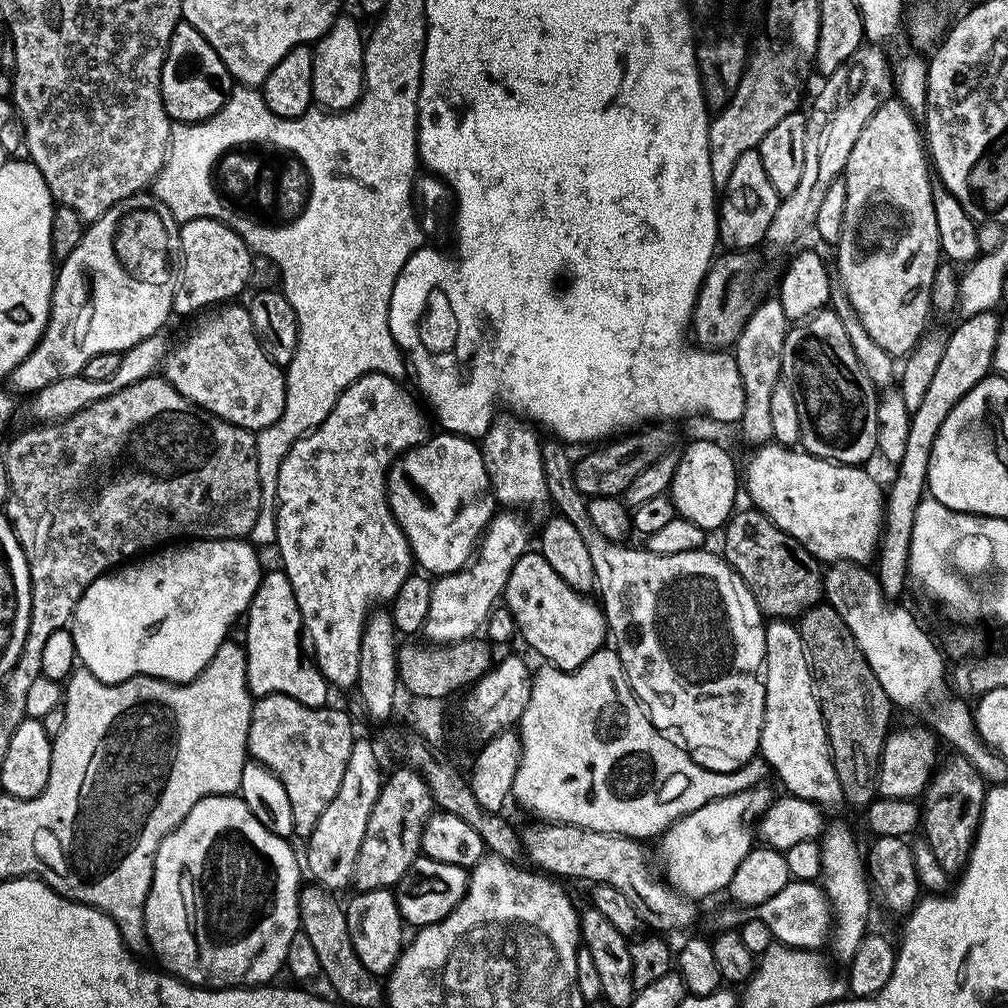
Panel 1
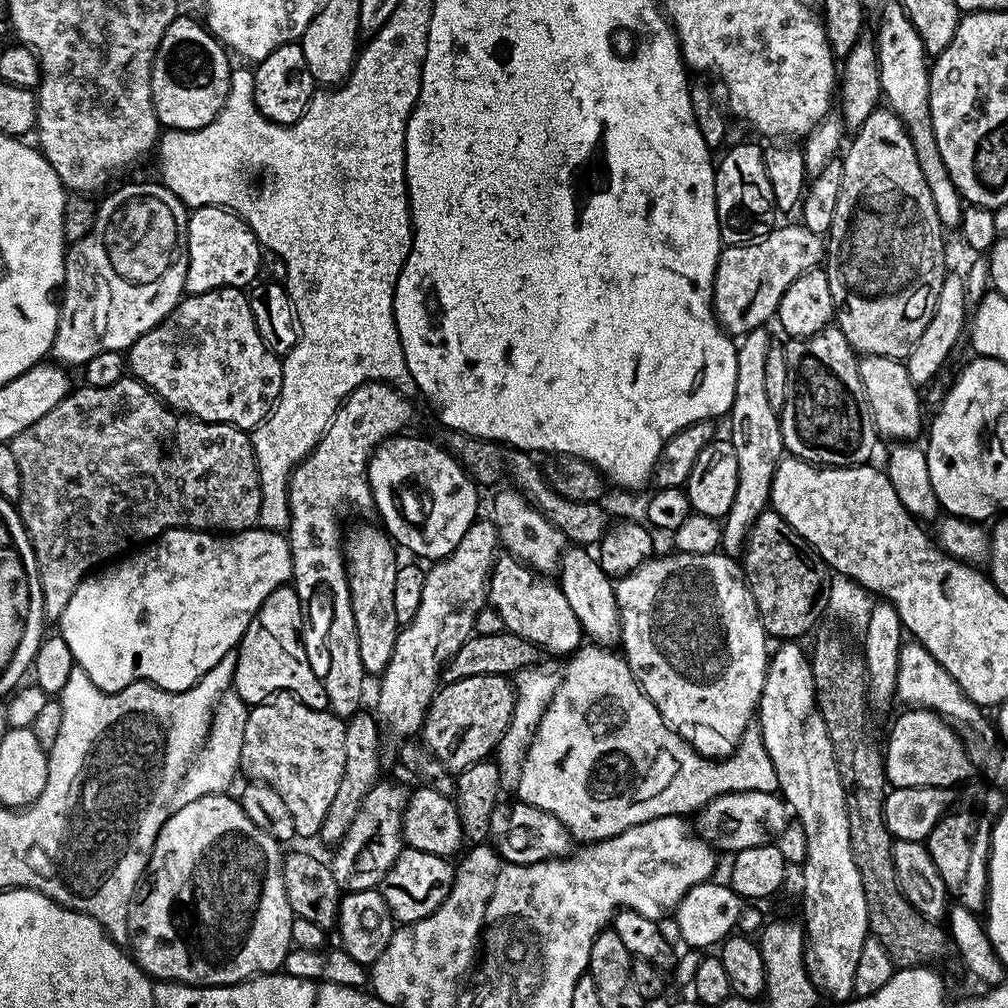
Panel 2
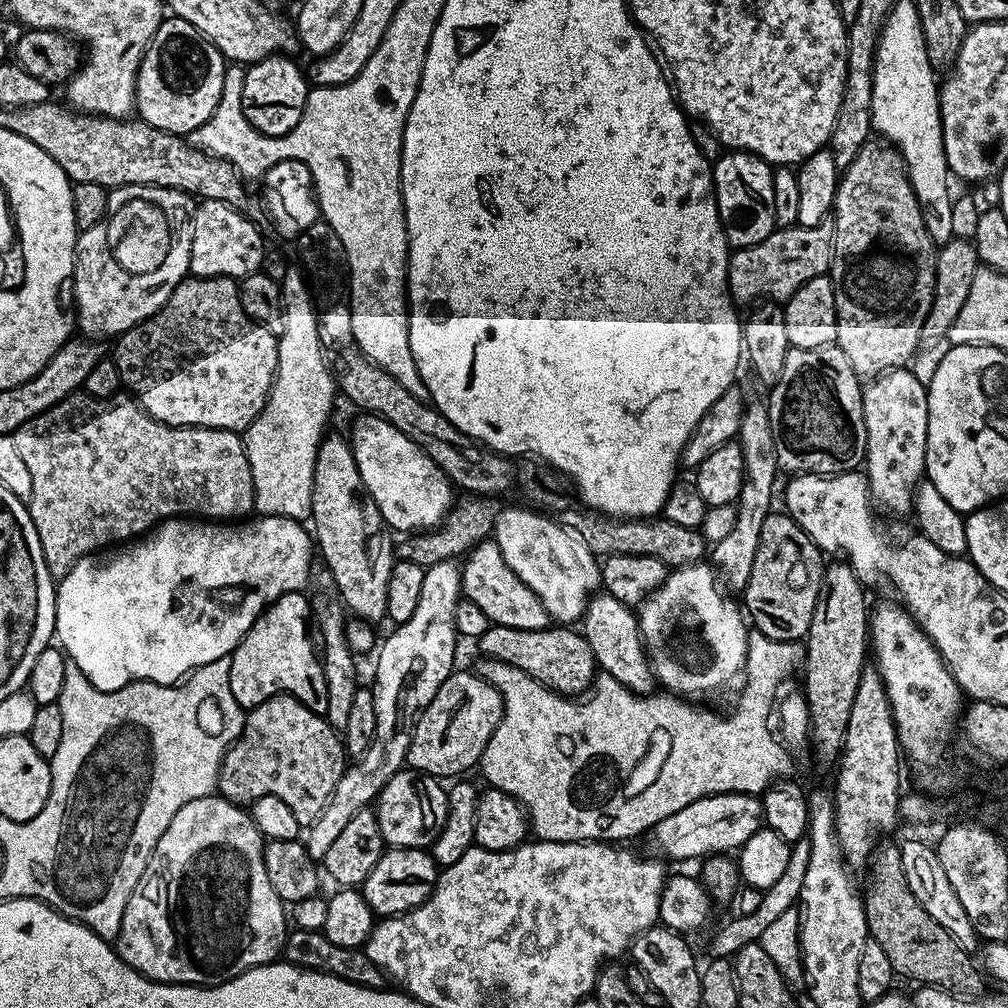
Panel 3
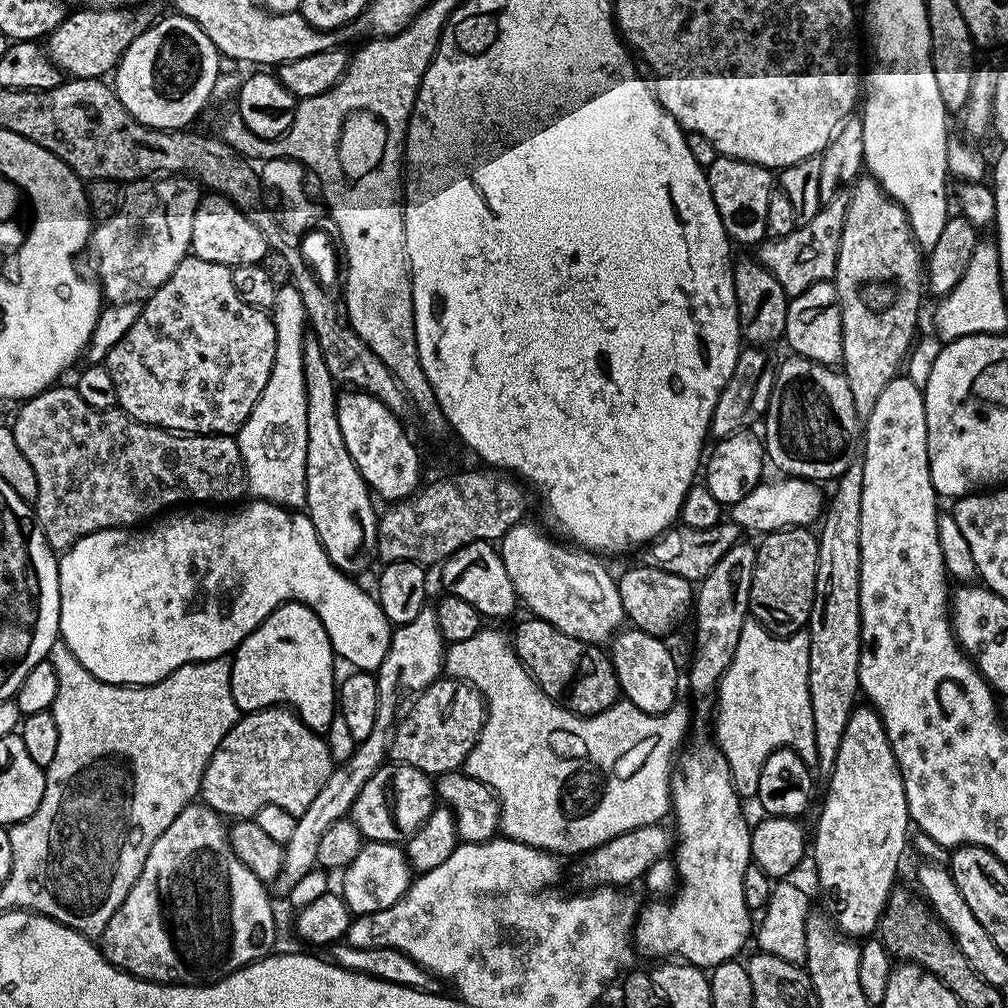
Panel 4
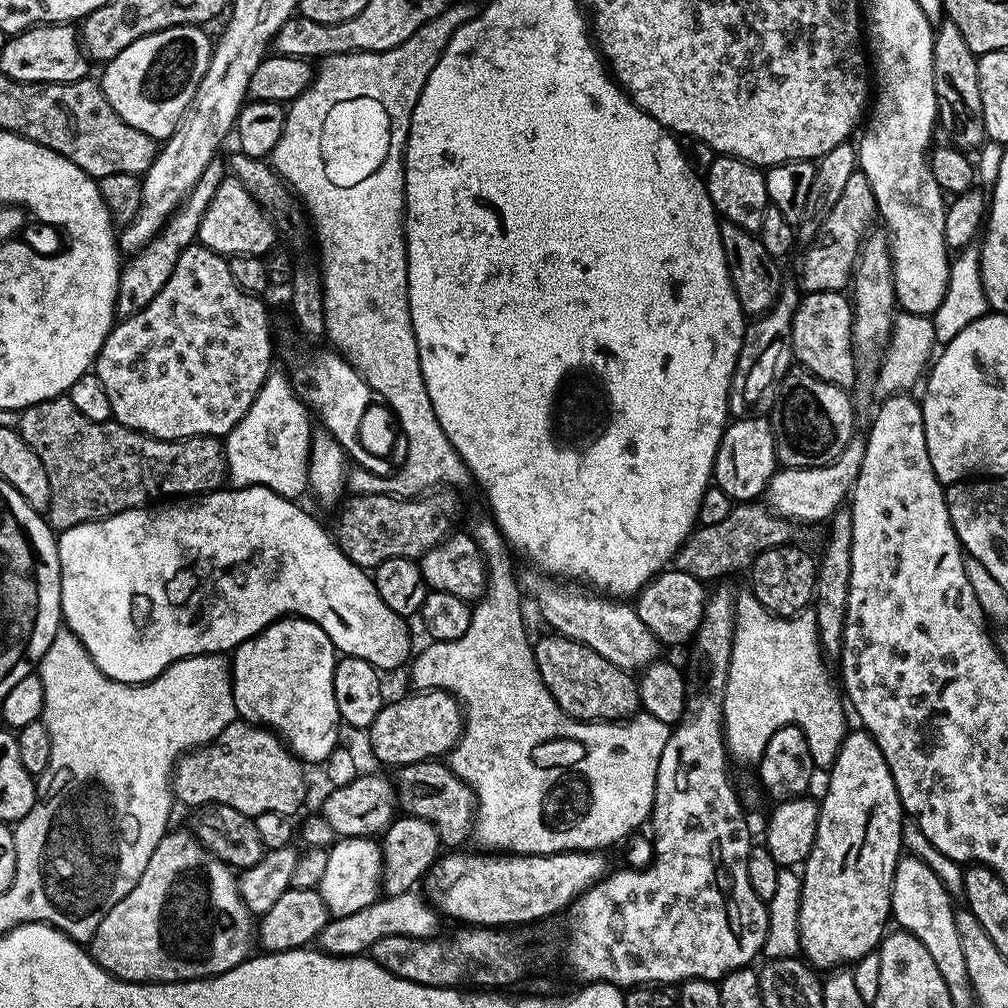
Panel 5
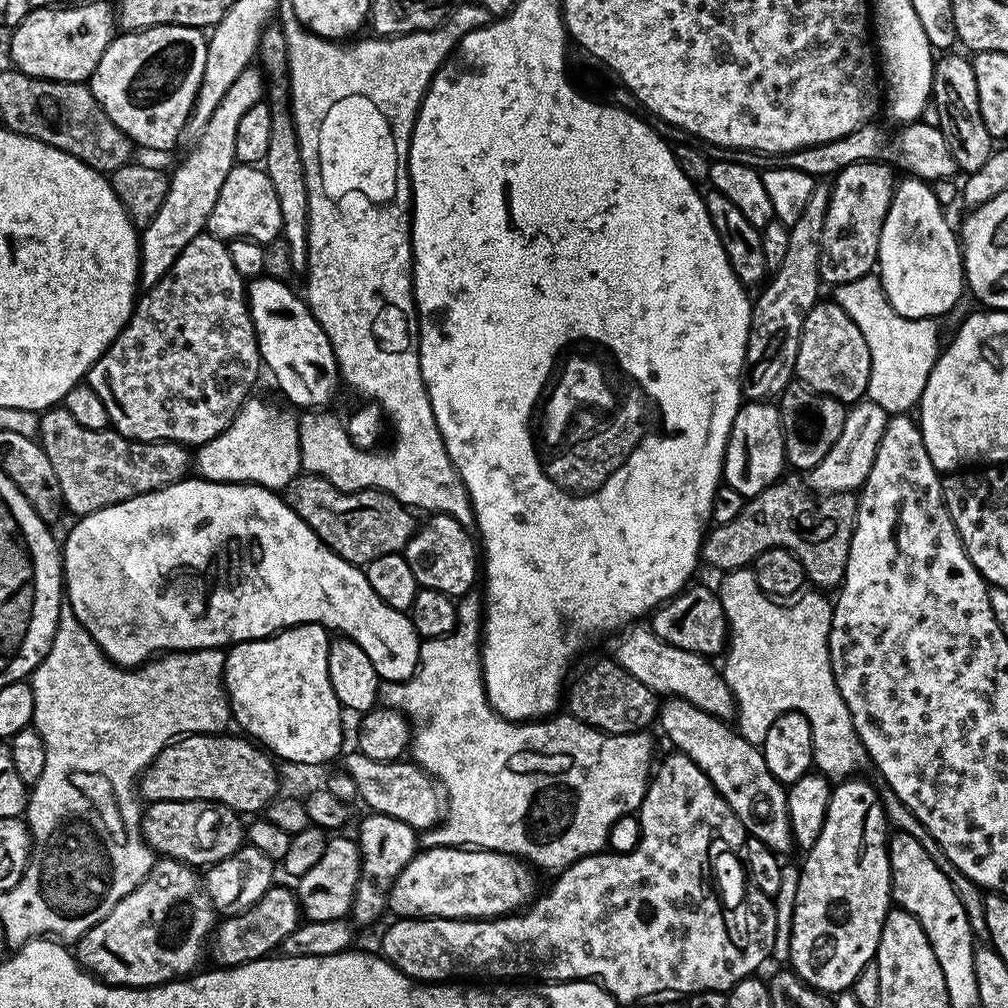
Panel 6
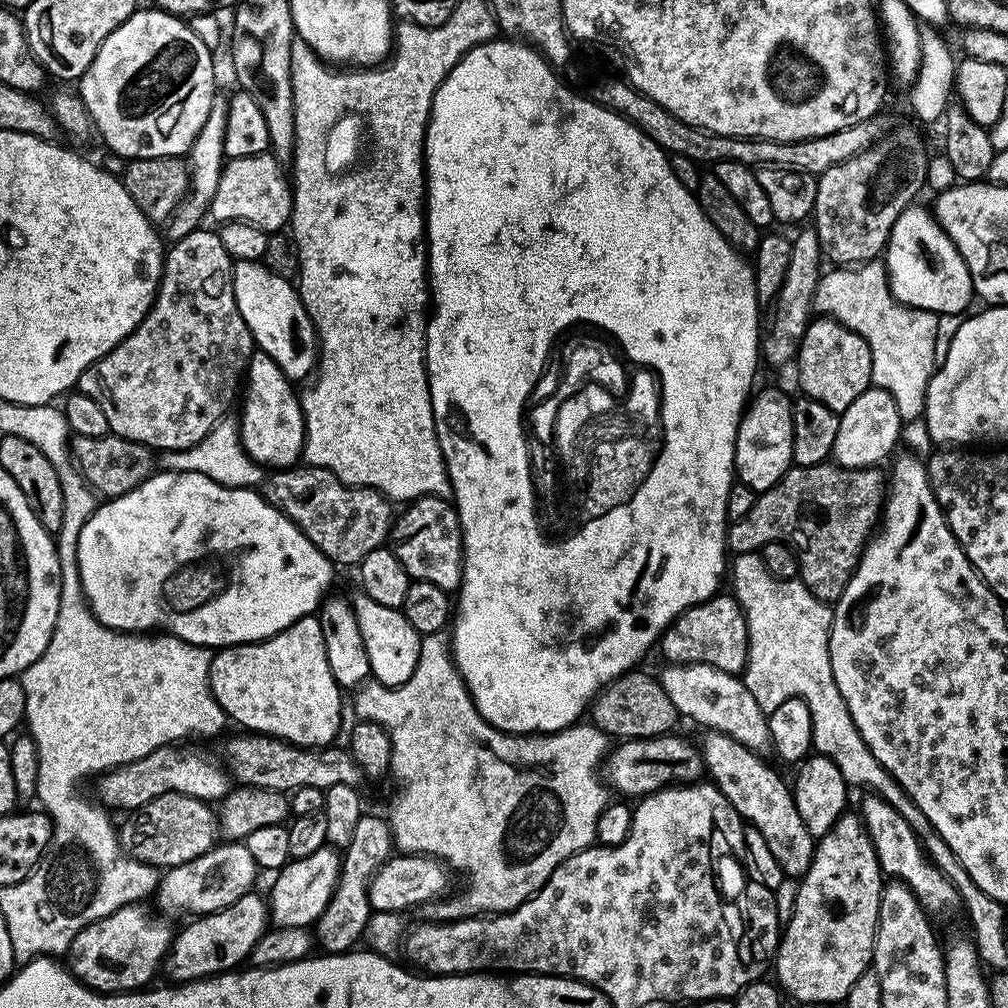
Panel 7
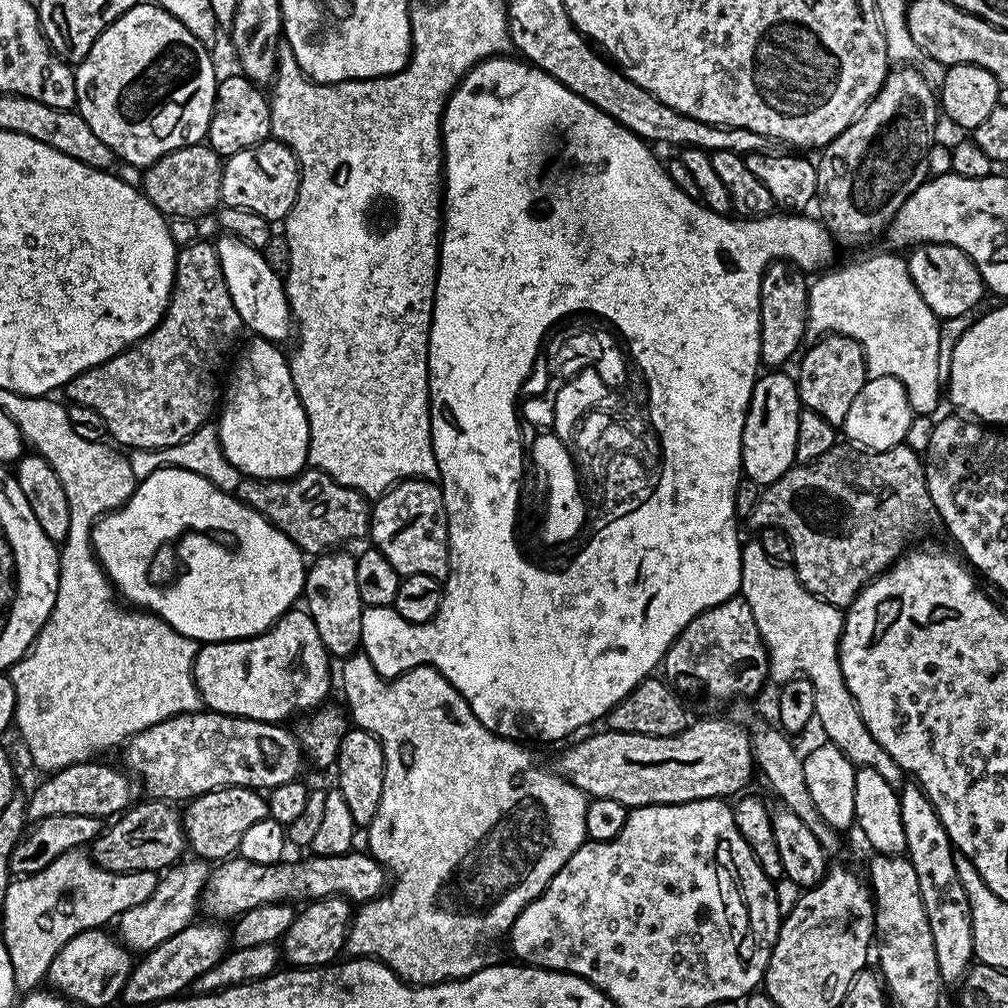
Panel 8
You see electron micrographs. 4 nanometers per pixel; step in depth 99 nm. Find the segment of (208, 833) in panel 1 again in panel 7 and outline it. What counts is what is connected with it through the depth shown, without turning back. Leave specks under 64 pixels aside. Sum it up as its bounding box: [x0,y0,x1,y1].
[66,904,174,994]

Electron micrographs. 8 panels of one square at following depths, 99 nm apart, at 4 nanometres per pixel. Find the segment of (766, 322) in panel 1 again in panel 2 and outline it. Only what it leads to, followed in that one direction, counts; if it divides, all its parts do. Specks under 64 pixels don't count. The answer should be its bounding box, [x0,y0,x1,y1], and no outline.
[720,327,786,558]

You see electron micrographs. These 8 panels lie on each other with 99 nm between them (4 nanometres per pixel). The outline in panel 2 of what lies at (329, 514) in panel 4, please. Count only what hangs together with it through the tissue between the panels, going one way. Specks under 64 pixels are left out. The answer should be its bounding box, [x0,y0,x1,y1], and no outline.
[342,524,398,677]

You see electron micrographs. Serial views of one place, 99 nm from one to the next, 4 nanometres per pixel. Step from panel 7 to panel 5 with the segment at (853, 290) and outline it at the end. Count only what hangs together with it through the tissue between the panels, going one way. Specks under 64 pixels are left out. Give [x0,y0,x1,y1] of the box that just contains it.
[874,242,989,398]

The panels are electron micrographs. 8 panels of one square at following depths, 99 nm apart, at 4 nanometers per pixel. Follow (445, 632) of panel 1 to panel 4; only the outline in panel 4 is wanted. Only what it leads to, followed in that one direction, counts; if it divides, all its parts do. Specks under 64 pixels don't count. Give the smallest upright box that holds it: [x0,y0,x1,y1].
[274,606,446,894]

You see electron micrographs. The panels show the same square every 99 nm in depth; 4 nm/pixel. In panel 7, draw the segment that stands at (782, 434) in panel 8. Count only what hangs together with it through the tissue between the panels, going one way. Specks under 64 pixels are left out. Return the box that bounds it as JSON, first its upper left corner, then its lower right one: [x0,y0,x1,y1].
[734,388,794,494]

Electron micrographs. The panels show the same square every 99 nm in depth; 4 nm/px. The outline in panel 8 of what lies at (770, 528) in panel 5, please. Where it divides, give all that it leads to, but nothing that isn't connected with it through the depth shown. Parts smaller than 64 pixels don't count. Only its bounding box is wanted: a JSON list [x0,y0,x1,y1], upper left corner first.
[746,443,934,610]

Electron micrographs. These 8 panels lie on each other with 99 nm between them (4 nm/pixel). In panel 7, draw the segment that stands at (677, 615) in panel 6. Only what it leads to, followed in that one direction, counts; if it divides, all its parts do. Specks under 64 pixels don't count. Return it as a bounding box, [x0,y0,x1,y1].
[658,595,748,674]

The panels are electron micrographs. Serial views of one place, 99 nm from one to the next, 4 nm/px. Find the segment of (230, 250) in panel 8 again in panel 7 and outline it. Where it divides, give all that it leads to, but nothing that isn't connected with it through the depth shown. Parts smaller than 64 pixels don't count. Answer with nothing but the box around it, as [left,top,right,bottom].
[232,260,318,381]

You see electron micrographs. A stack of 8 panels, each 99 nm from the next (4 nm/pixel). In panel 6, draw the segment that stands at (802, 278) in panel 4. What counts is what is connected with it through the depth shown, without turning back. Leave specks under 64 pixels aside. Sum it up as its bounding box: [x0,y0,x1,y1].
[820,162,898,286]

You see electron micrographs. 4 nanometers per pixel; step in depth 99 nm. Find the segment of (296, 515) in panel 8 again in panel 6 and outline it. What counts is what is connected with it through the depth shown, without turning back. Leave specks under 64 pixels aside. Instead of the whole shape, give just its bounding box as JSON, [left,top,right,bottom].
[282,474,418,566]

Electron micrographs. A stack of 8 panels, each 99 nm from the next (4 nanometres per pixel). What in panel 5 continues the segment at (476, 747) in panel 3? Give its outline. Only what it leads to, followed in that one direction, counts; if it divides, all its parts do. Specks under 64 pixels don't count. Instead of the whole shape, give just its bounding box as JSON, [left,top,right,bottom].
[366,692,464,766]

